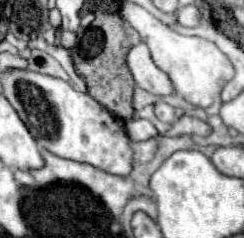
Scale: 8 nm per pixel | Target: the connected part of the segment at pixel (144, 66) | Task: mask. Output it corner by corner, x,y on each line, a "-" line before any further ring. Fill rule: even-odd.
138,44
128,52
128,68
130,68
132,76
134,76
134,82
142,90
146,90
150,94
156,94
156,96
174,94
174,86
172,86
168,74
162,72
154,64
146,44

